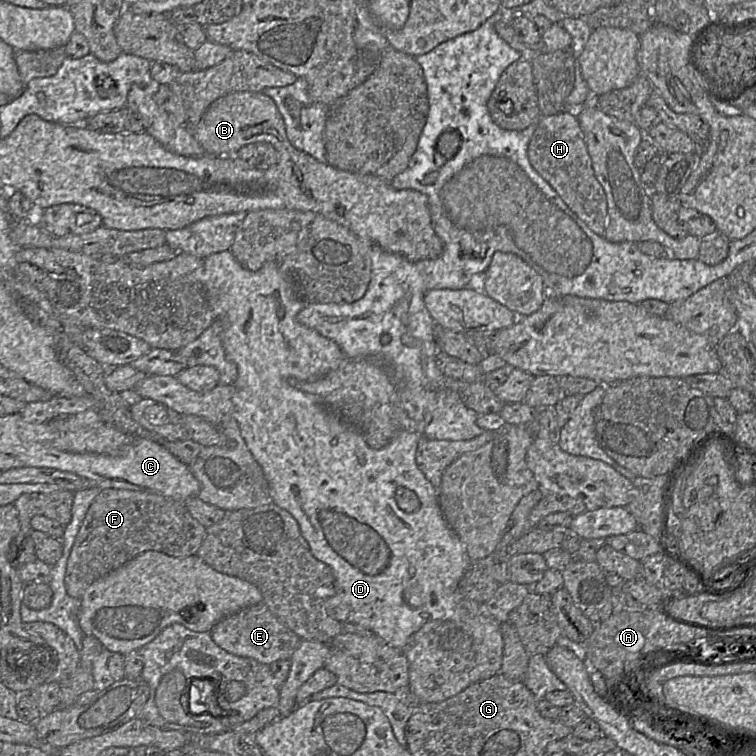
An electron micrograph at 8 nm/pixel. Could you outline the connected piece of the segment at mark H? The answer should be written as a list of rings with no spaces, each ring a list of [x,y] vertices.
[[[561,112],[541,117],[528,146],[528,157],[533,168],[558,193],[565,204],[599,236],[604,236],[607,224],[607,201],[605,192],[596,179],[588,153],[583,131],[575,112]]]

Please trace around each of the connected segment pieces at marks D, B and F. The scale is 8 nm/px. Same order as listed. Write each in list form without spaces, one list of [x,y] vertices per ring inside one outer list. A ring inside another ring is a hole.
[[[226,250],[206,257],[204,269],[207,297],[215,320],[221,324],[225,355],[228,360],[236,364],[238,369],[238,377],[233,383],[235,387],[232,399],[233,416],[239,424],[241,435],[248,449],[263,470],[273,502],[291,513],[297,520],[301,533],[314,557],[327,564],[333,571],[334,594],[326,602],[327,614],[341,623],[354,624],[370,631],[397,649],[404,649],[409,638],[430,621],[468,620],[483,614],[483,604],[465,598],[458,591],[458,584],[471,560],[464,544],[448,526],[443,516],[438,500],[438,489],[435,489],[427,480],[416,464],[416,450],[421,436],[414,431],[402,430],[383,448],[373,449],[368,446],[364,437],[357,430],[344,424],[336,415],[327,410],[315,396],[303,392],[293,384],[294,381],[306,382],[323,377],[340,367],[348,358],[336,342],[298,321],[297,316],[307,303],[297,295],[278,263],[268,262],[259,270],[250,271],[237,261],[230,250]]]
[[[232,92],[218,98],[191,131],[208,155],[233,156],[242,147],[258,143],[272,145],[278,154],[286,148],[286,143],[291,149],[296,149],[287,138],[276,103],[263,92]]]
[[[105,488],[91,503],[83,519],[65,573],[69,596],[81,598],[96,580],[146,551],[159,551],[173,557],[197,553],[206,528],[188,512],[185,502],[157,493]]]

